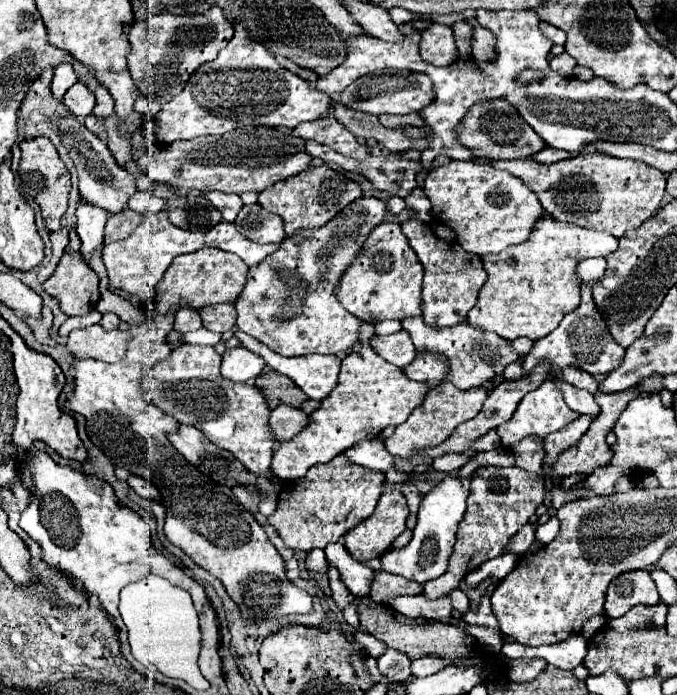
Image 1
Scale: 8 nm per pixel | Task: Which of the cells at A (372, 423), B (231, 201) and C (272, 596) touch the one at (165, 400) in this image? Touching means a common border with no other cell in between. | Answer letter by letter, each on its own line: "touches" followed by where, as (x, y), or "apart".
A: touches (271, 468)
B: apart
C: touches (152, 401)

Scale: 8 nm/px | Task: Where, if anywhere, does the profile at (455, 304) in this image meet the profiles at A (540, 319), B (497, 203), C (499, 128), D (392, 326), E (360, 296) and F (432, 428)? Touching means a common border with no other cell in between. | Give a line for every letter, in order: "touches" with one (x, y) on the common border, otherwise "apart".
A: touches (481, 287)
B: touches (467, 251)
C: apart
D: apart
E: touches (419, 261)
F: apart

